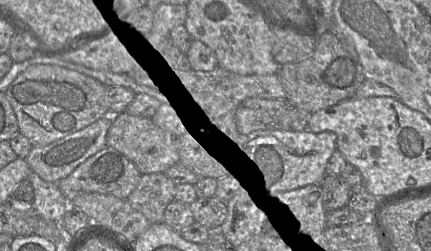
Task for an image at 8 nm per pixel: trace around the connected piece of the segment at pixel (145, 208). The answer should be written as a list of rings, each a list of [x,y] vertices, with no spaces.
[[[165,173],[144,174],[127,200],[150,224],[161,223],[165,208],[175,200],[175,186]]]

